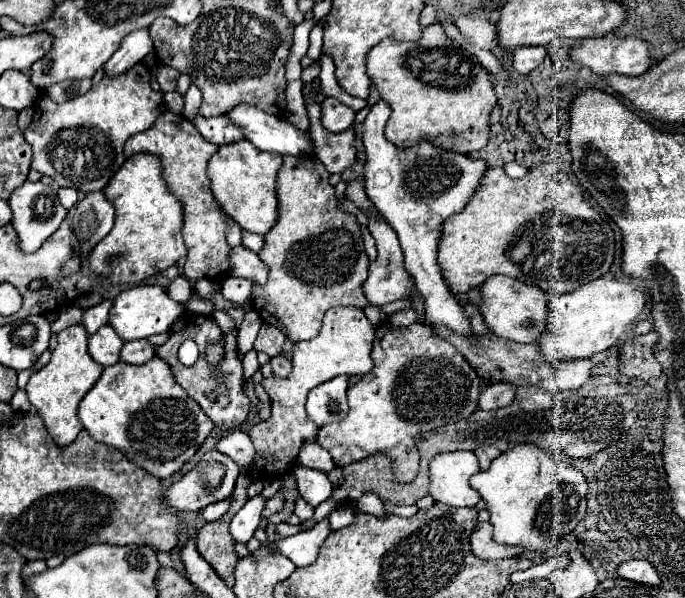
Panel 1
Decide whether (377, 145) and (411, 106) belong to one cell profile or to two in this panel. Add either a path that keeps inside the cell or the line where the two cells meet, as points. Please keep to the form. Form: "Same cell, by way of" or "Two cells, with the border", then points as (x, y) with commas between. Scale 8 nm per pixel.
Two cells, with the border (381, 100), (384, 100), (388, 107), (390, 107), (390, 111), (392, 111), (384, 129), (386, 139), (402, 149), (415, 145)

